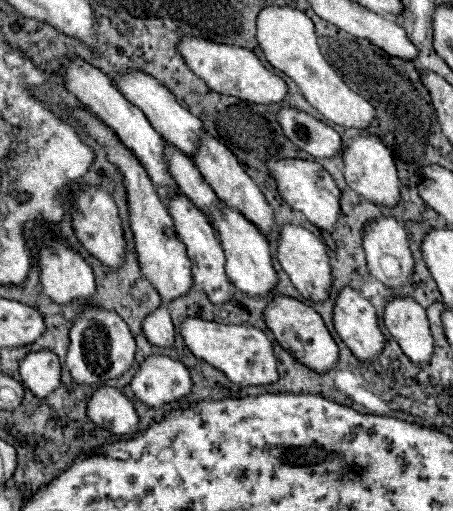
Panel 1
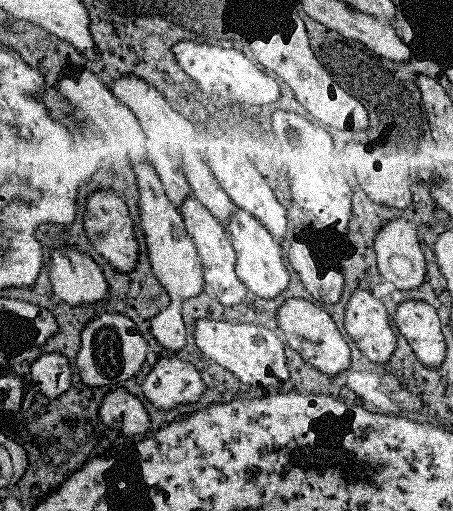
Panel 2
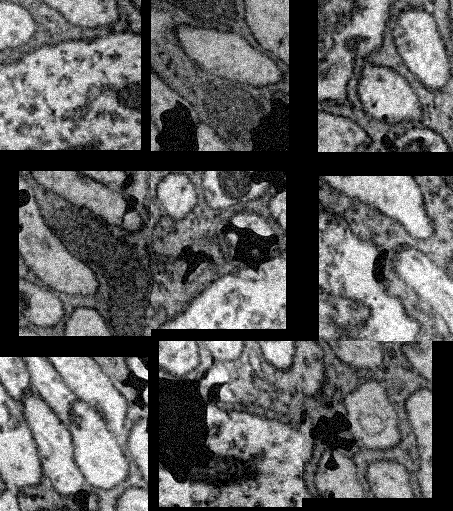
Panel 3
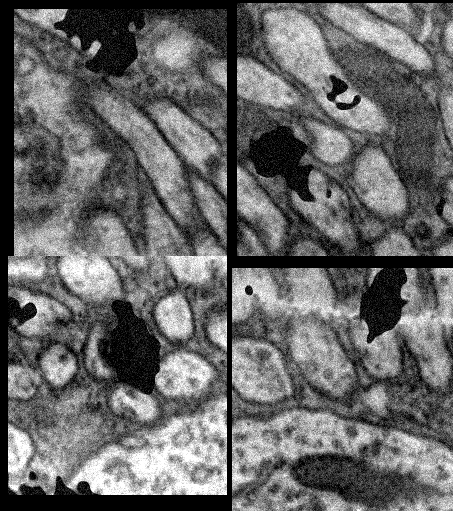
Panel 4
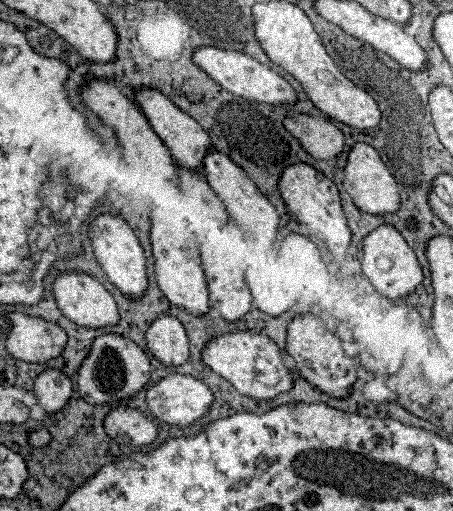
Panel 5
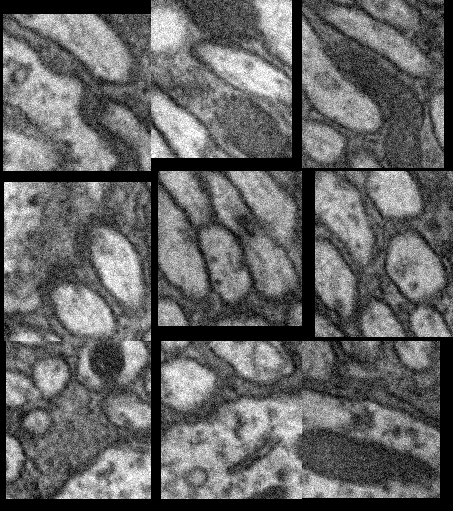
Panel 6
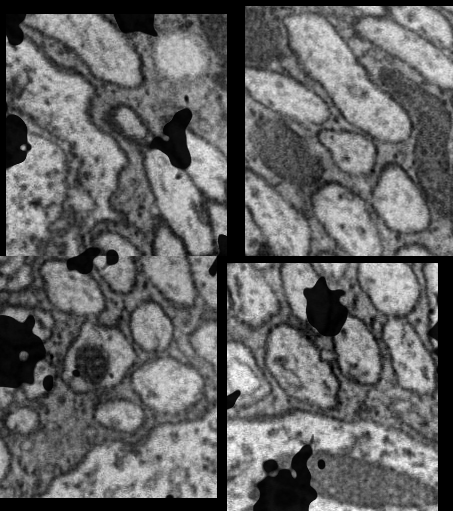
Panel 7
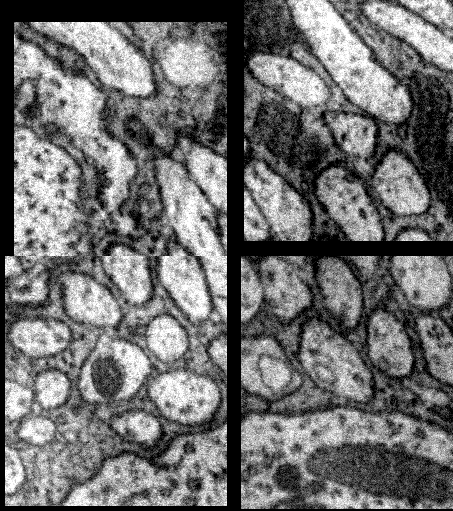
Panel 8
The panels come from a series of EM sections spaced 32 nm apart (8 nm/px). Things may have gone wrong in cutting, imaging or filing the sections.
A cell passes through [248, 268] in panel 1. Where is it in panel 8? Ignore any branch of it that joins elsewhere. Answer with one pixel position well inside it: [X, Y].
[286, 296]

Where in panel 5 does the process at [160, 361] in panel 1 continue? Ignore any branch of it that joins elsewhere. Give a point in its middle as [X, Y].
[179, 400]

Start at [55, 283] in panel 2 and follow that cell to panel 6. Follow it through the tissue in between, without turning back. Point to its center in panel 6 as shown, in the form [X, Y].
[79, 308]

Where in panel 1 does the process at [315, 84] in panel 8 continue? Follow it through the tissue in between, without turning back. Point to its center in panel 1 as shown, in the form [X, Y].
[228, 70]

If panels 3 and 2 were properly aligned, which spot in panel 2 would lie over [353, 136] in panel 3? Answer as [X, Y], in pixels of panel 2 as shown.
[46, 325]

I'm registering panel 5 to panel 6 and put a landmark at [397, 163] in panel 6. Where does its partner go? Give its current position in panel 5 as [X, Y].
[399, 160]

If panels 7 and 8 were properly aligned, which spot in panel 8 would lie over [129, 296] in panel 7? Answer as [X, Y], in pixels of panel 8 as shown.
[143, 305]

